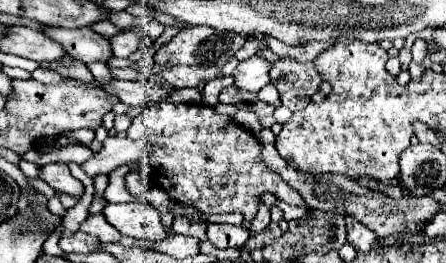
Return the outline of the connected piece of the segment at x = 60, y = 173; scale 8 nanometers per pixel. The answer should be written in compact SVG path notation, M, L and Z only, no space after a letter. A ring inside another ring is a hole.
M64 162L42 166L40 168L40 178L44 182L48 182L56 192L70 194L72 198L80 198L84 194L84 184L70 174L68 164L64 164Z

